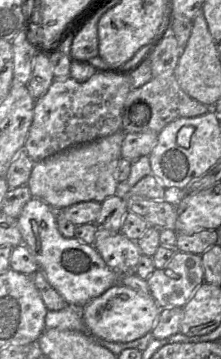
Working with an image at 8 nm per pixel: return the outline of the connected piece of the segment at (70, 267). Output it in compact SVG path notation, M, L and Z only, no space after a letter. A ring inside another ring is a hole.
M32 198L17 218L23 243L34 256L49 284L66 300L69 306L84 306L113 286L126 286L139 294L150 295L146 279L132 275L119 278L104 262L93 245L76 238L65 238L58 230L56 211L47 203Z

